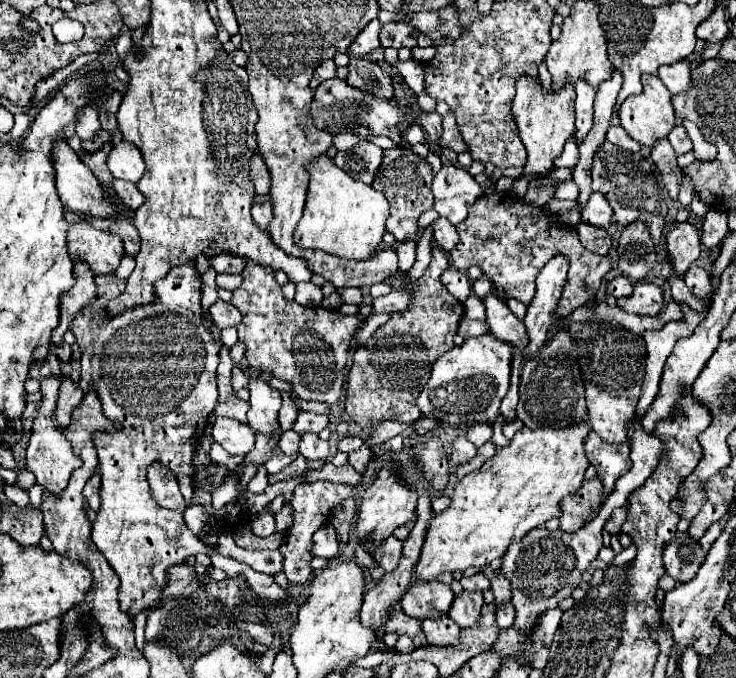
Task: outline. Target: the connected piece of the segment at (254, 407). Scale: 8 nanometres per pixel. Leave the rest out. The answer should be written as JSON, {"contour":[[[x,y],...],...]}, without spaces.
{"contour":[[[250,380],[248,382],[250,392],[250,410],[248,410],[248,424],[254,432],[272,434],[272,430],[278,430],[278,410],[282,406],[282,396],[278,390],[270,388],[264,380]]]}

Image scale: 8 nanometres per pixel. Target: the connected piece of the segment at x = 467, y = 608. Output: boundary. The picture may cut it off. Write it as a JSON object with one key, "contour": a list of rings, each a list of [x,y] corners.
{"contour":[[[462,590],[462,594],[458,594],[454,598],[454,604],[448,612],[450,618],[454,618],[458,622],[460,628],[466,628],[466,626],[472,626],[480,614],[480,608],[482,608],[484,600],[482,600],[482,592],[474,590],[474,592],[468,592],[468,590]]]}

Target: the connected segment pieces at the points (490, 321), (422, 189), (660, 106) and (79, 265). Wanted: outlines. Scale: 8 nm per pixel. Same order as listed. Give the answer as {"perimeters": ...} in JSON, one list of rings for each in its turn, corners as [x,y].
{"perimeters":[[[[488,294],[484,298],[484,308],[486,308],[486,324],[490,326],[490,332],[516,346],[518,350],[524,348],[524,344],[528,344],[528,334],[524,330],[522,320],[518,320],[504,302],[500,302],[494,294]]],[[[400,148],[384,150],[384,160],[380,164],[374,188],[382,192],[390,202],[390,216],[386,220],[386,230],[398,242],[414,238],[418,232],[420,214],[432,208],[432,174],[428,162],[422,156],[414,154],[412,150],[400,150]]],[[[644,76],[642,78],[642,84],[644,84],[644,92],[638,94],[638,96],[630,96],[622,102],[620,110],[618,110],[618,120],[620,120],[620,126],[636,140],[640,142],[642,146],[654,146],[660,138],[666,138],[670,134],[670,130],[674,128],[676,124],[676,118],[674,118],[674,110],[672,110],[672,94],[668,92],[668,88],[660,82],[660,78],[656,76]]],[[[74,262],[74,278],[76,284],[72,286],[72,290],[66,290],[60,296],[60,322],[58,328],[52,332],[52,342],[62,344],[62,336],[68,330],[72,316],[80,312],[80,308],[84,308],[96,294],[96,284],[94,284],[94,274],[92,270],[88,270],[88,266],[84,266],[84,262]]]]}

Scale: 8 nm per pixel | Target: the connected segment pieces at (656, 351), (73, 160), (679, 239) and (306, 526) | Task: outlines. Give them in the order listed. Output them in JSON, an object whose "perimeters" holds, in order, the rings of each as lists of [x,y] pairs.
{"perimeters":[[[[682,306],[682,314],[684,314],[684,318],[680,322],[668,322],[662,330],[644,334],[644,342],[646,342],[646,348],[648,348],[648,360],[646,360],[642,396],[640,396],[640,402],[638,402],[638,408],[636,408],[636,412],[638,412],[636,420],[648,410],[648,406],[656,398],[658,384],[660,384],[660,374],[662,374],[666,358],[672,354],[674,344],[680,338],[686,338],[688,334],[692,334],[692,330],[706,316],[706,314],[694,314],[692,310],[688,310],[688,306]]],[[[56,140],[54,148],[52,148],[52,164],[56,168],[56,190],[67,211],[86,212],[96,218],[114,218],[116,216],[116,206],[102,194],[102,188],[100,188],[96,176],[92,174],[92,170],[78,160],[76,152],[64,140]]],[[[674,222],[666,236],[666,254],[676,276],[682,276],[700,254],[700,236],[690,222]]],[[[312,482],[312,484],[300,484],[294,490],[292,498],[292,508],[294,508],[294,524],[288,530],[286,544],[282,544],[282,554],[284,554],[284,574],[290,576],[292,584],[304,584],[312,578],[312,568],[310,568],[310,546],[312,546],[312,534],[326,522],[330,510],[338,506],[344,498],[354,496],[356,488],[350,484],[332,484],[332,482]]]]}

